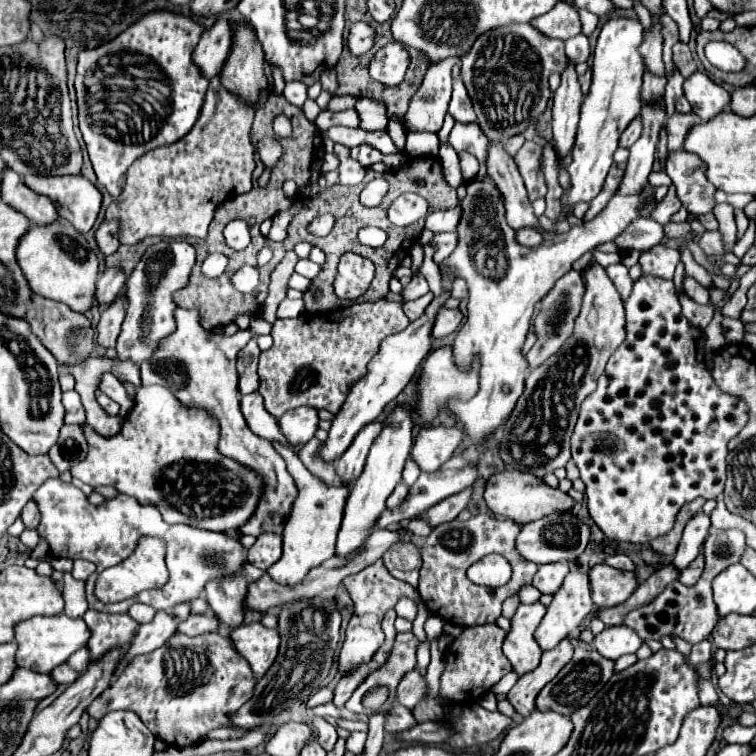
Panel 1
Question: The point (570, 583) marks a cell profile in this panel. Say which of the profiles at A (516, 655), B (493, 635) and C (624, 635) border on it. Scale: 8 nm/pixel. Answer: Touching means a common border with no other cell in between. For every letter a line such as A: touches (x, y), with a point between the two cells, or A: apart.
A: touches (535, 630)
B: apart
C: apart

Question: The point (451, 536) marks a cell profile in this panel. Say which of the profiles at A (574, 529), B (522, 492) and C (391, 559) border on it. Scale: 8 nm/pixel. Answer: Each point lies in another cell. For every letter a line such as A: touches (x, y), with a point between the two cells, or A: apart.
A: touches (519, 552)
B: touches (507, 518)
C: touches (421, 561)

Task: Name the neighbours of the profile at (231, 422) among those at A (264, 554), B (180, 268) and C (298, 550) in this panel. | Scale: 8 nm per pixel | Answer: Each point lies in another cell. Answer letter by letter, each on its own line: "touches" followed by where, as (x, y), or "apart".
A: touches (263, 532)
B: touches (163, 339)
C: touches (293, 481)

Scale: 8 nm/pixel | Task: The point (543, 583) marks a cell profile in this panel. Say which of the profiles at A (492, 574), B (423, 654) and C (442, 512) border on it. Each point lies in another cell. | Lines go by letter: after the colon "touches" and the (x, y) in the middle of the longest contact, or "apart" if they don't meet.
A: apart
B: apart
C: apart

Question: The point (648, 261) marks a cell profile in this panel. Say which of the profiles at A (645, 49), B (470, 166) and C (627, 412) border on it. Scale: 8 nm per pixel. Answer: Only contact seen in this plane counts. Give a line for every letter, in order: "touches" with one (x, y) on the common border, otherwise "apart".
A: apart
B: apart
C: touches (657, 277)

